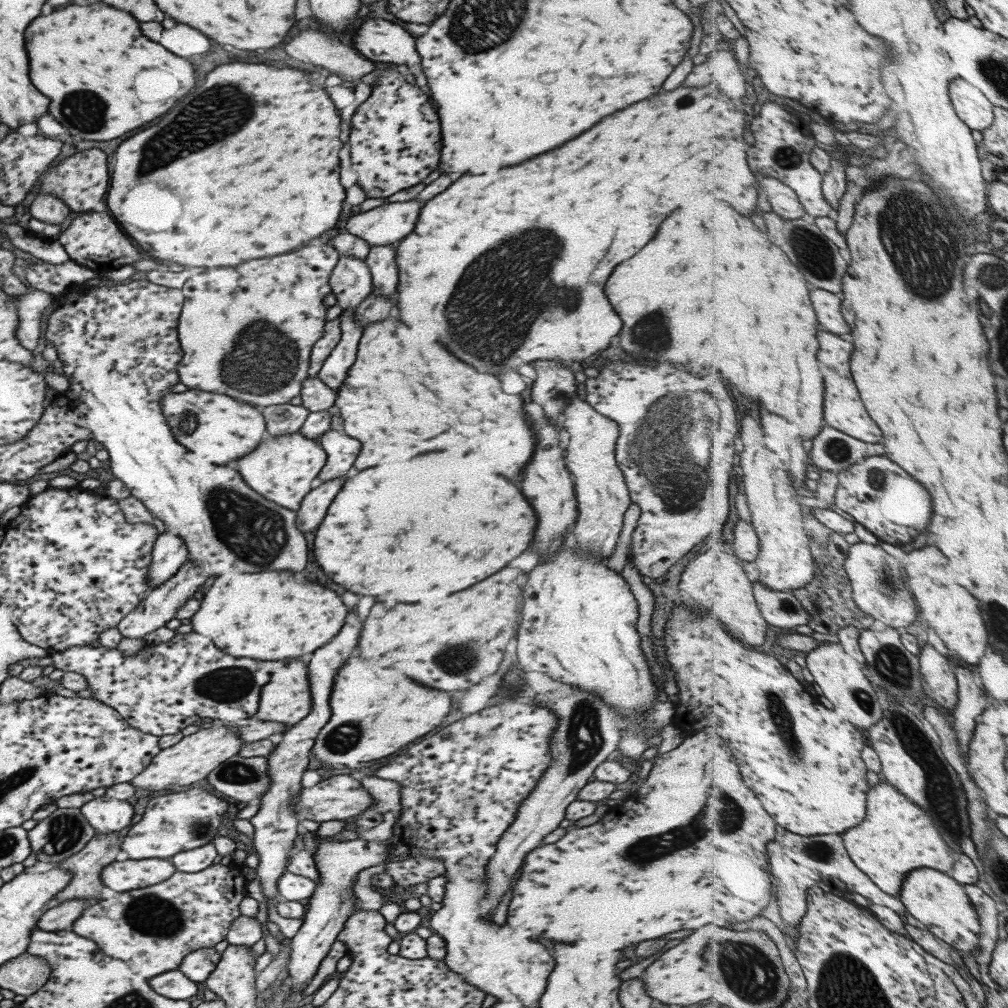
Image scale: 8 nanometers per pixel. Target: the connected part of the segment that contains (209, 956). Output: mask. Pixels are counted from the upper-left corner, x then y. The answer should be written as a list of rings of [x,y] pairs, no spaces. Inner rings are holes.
[[[214,948],[194,950],[182,959],[178,970],[190,980],[204,982],[217,967],[221,954]]]

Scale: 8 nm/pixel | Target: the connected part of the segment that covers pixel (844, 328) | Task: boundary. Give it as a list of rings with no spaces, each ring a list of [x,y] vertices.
[[[814,290],[814,304],[818,308],[818,316],[822,318],[824,330],[836,334],[850,334],[852,326],[848,324],[842,312],[842,298],[828,290]]]

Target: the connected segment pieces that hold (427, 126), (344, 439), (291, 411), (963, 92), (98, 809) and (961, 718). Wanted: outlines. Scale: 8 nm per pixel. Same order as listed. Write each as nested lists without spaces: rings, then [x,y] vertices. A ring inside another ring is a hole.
[[[396,67],[379,70],[380,75],[371,86],[371,95],[355,110],[352,118],[352,134],[350,134],[350,156],[352,170],[358,174],[356,182],[366,193],[367,198],[388,198],[399,190],[410,188],[420,184],[431,172],[434,172],[440,162],[440,150],[442,150],[442,130],[439,114],[434,111],[430,102],[430,96],[424,88],[416,84],[408,84],[404,75],[400,74]]]
[[[334,429],[326,431],[318,441],[327,452],[327,461],[318,473],[315,483],[328,482],[340,477],[346,480],[348,472],[353,472],[356,457],[359,455],[360,441],[342,430]]]
[[[282,403],[281,405],[264,407],[261,413],[266,421],[266,435],[275,437],[276,435],[300,431],[310,412],[302,404],[292,405],[290,403]]]
[[[964,78],[953,81],[952,96],[957,112],[974,130],[988,130],[996,122],[992,100]]]
[[[90,796],[90,802],[84,804],[80,810],[92,828],[100,834],[112,834],[127,828],[135,814],[130,803],[112,797],[95,797],[92,800]]]
[[[955,664],[954,672],[958,676],[961,697],[958,706],[954,709],[953,723],[958,730],[961,749],[968,755],[978,718],[988,710],[990,698],[984,688],[983,678],[974,670]]]

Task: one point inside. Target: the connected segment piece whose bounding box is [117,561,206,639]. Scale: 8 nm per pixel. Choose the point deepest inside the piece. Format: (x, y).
(159, 606)

